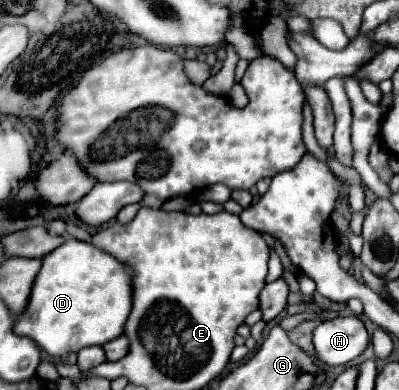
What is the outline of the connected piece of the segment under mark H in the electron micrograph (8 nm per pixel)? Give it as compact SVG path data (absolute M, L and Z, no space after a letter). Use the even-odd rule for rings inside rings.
M337 316L321 322L313 332L317 356L329 364L339 366L357 358L369 342L369 334L357 316Z

